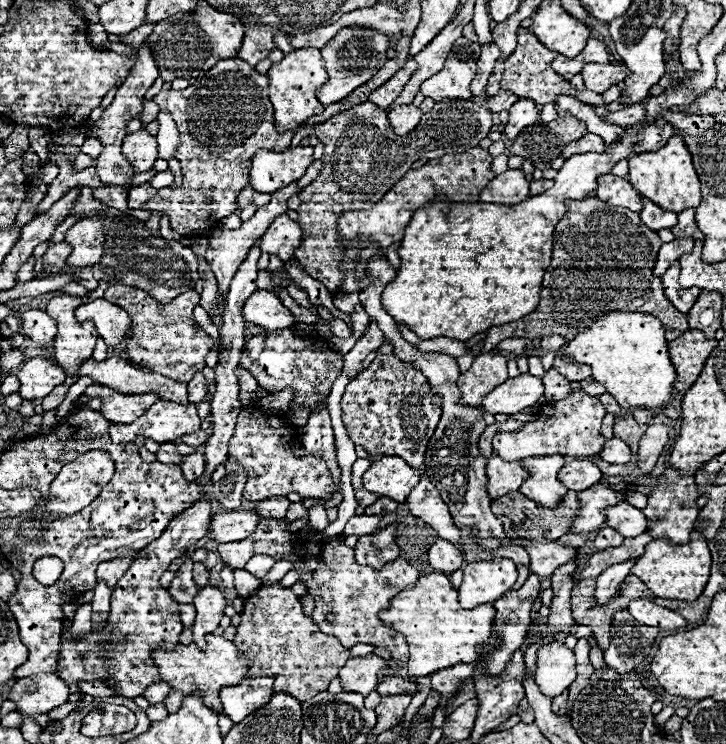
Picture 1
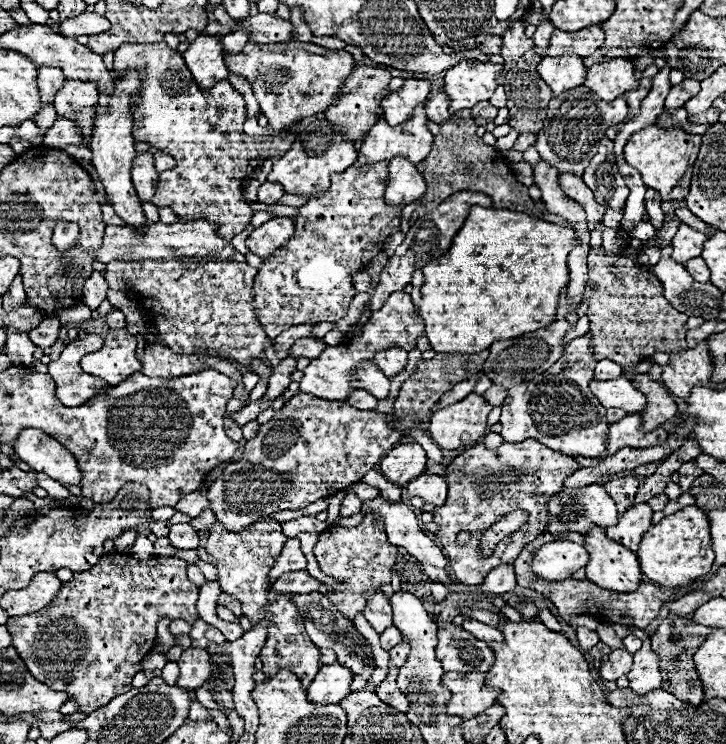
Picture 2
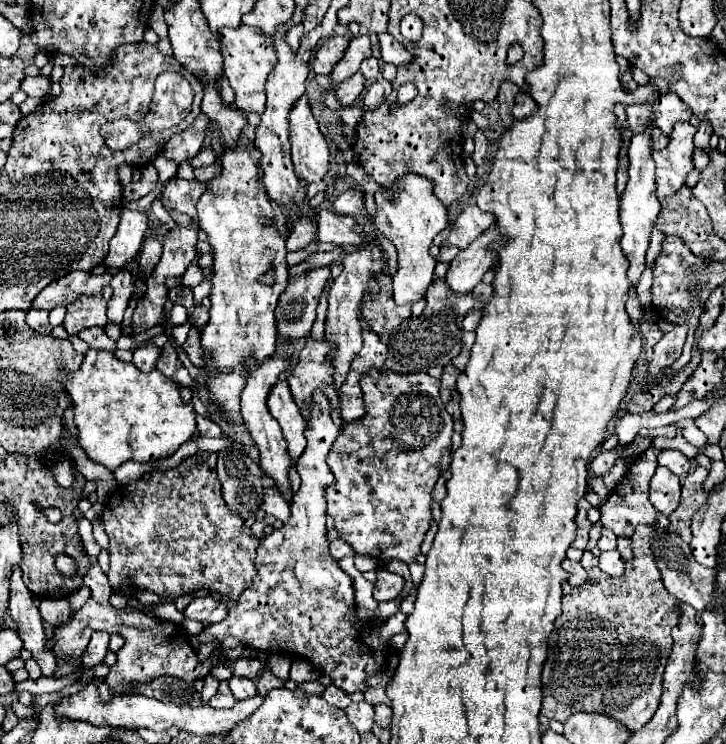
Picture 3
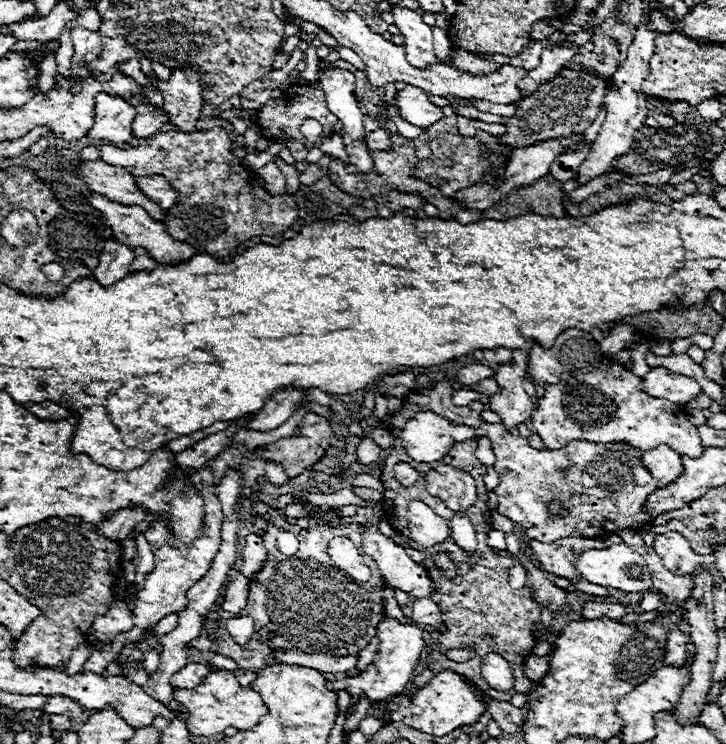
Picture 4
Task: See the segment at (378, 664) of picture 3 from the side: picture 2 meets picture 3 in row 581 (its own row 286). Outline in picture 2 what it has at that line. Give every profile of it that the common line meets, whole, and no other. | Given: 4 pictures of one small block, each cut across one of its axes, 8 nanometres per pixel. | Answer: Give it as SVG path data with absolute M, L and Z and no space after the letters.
M388 162L334 174L328 192L320 198L310 198L300 208L292 240L264 258L252 288L256 314L270 338L276 338L288 326L344 318L356 294L352 276L378 254L388 236L400 232L402 210L384 204L384 176L388 176Z

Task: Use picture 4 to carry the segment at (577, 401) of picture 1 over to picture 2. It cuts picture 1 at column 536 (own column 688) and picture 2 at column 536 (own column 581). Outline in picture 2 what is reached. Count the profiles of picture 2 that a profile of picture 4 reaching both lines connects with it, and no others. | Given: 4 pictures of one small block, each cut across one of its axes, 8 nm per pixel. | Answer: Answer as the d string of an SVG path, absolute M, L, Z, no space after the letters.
M590 334L574 338L566 346L564 356L552 368L538 374L534 380L526 380L524 384L508 390L508 396L502 404L502 420L500 420L502 438L506 442L522 442L526 438L534 438L534 440L542 442L544 446L548 446L552 450L560 450L568 456L596 458L596 456L604 454L608 434L610 434L610 424L606 422L606 408L600 406L600 402L596 402L596 396L588 390L588 382L592 382L592 378L594 378L594 374L592 374L594 366L596 366L596 360L594 360L594 352L592 352Z

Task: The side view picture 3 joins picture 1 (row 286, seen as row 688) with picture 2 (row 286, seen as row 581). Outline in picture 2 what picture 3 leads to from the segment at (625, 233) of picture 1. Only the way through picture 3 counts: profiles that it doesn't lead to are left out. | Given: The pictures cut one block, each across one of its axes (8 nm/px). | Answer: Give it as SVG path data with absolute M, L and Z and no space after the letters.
M590 250L588 254L588 282L584 290L584 300L588 302L590 334L594 338L594 352L598 358L612 358L624 372L630 372L638 362L656 352L674 352L686 348L686 320L688 316L672 308L672 304L662 294L662 284L652 274L642 274L644 268L630 260L616 260L618 256L606 256L604 250Z

